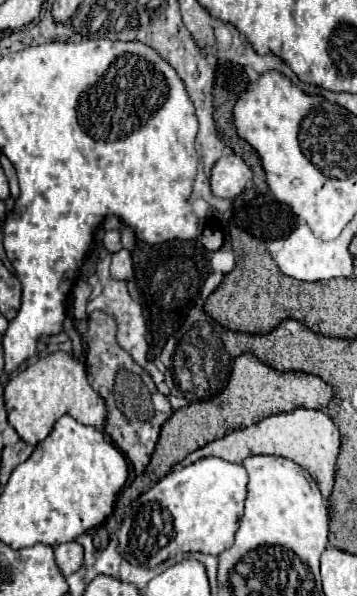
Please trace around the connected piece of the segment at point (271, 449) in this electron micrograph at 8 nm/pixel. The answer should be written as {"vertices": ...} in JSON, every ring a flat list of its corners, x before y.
{"vertices":[[300,407,290,413,270,415,256,425,238,429,222,439,216,439,216,441,204,445,202,449,190,453,182,461,182,465,190,465,204,457,220,457,228,463,242,463,250,455,278,455,278,457,286,457,286,459,298,463,300,467,304,467,316,479,324,499,328,499,332,493,332,487,334,487,338,449,340,449,340,433,338,433,338,427,334,425,334,421,322,411]]}

